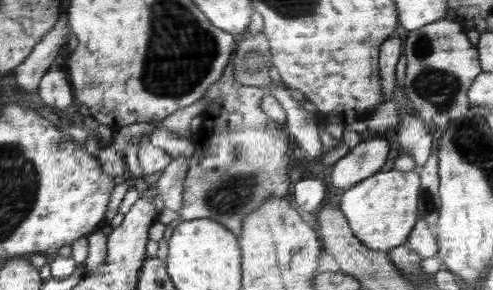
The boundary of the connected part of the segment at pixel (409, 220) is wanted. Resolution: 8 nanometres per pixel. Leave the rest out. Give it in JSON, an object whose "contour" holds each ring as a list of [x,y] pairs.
{"contour":[[[393,169],[389,172],[378,172],[345,190],[342,198],[340,197],[339,207],[344,212],[352,232],[368,248],[389,252],[406,244],[419,220],[417,208],[420,183],[418,174],[413,171]]]}

